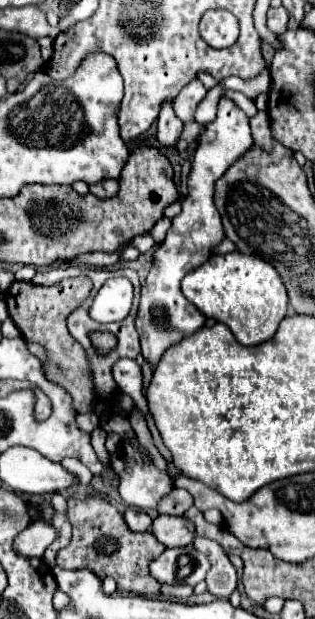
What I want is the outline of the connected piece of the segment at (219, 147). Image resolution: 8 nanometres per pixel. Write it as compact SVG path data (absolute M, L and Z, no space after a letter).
M221 98L217 106L217 119L207 125L205 133L199 137L199 147L193 155L193 167L189 173L189 193L183 201L183 211L173 219L173 225L161 245L153 255L153 265L147 281L141 289L139 311L135 317L135 327L141 339L141 353L151 367L157 367L159 359L167 347L177 345L181 339L193 335L203 327L203 313L183 299L181 279L203 265L211 257L211 249L225 239L219 211L213 205L213 183L243 155L251 149L253 137L249 129L249 117L228 98Z

